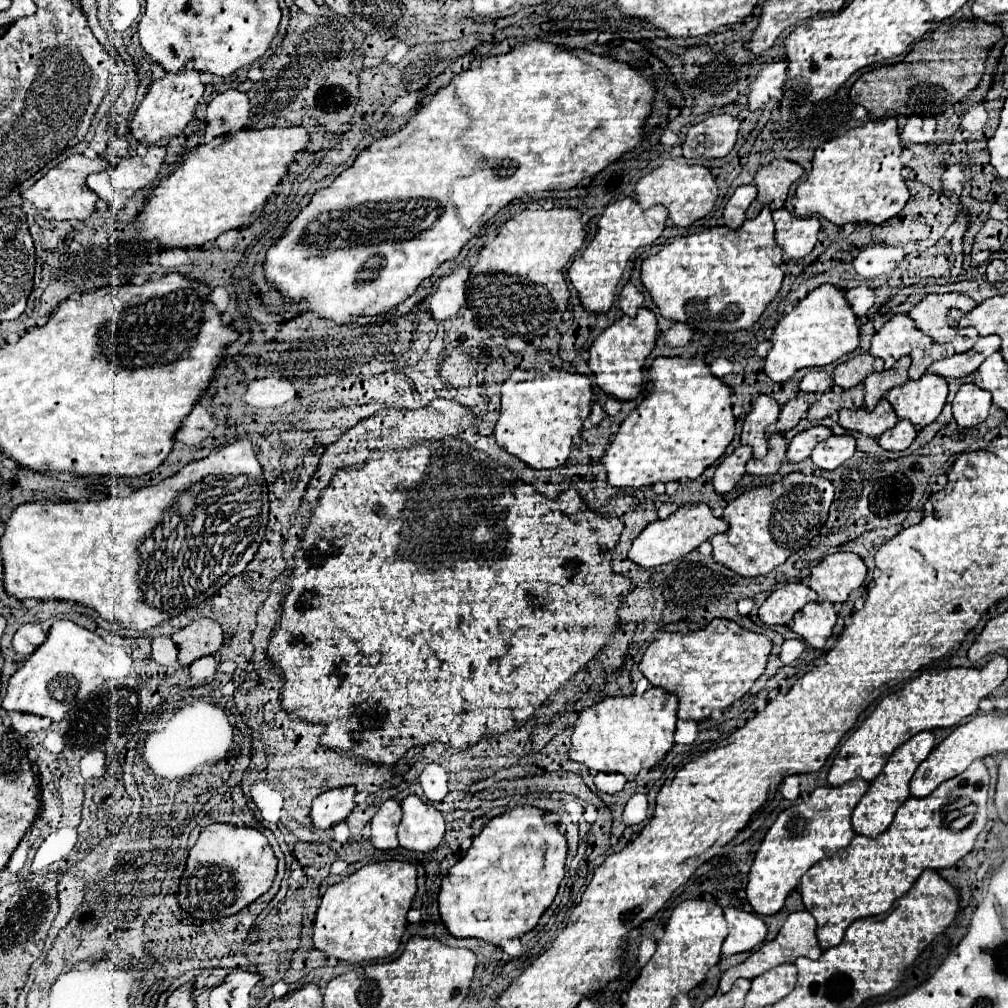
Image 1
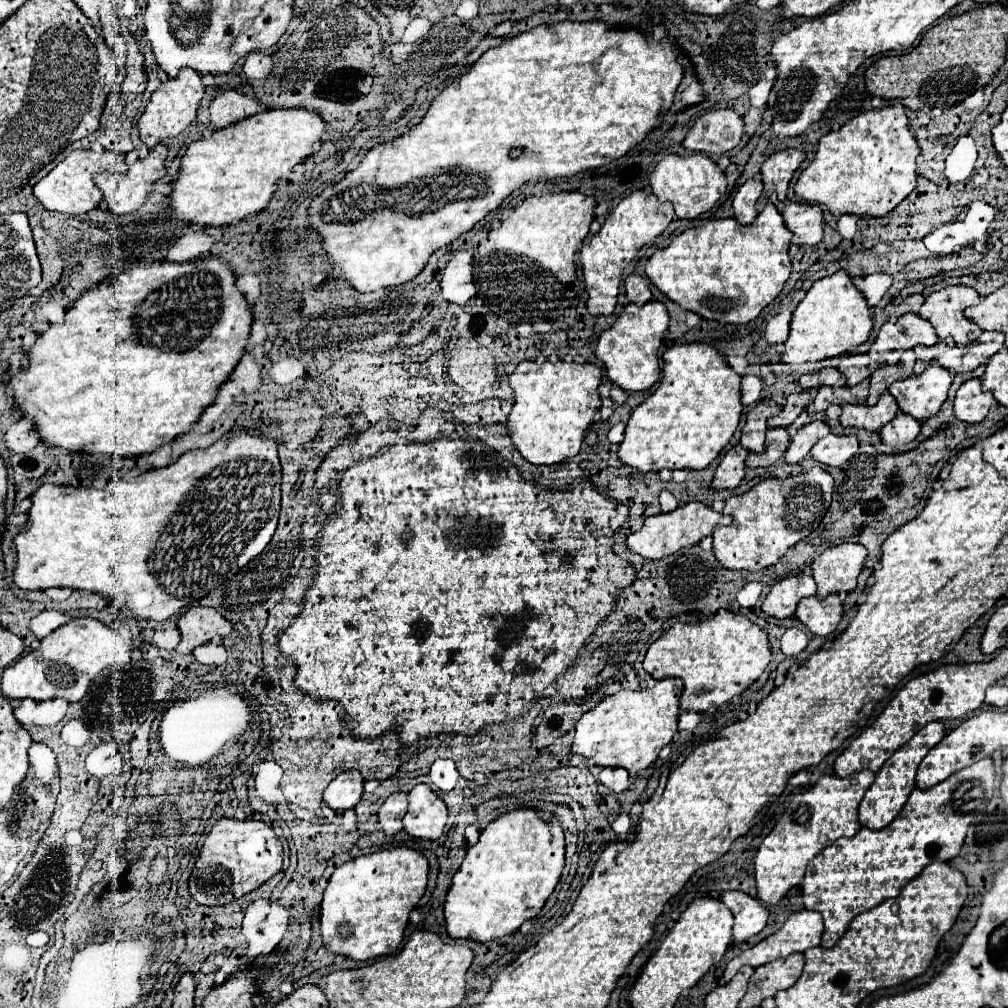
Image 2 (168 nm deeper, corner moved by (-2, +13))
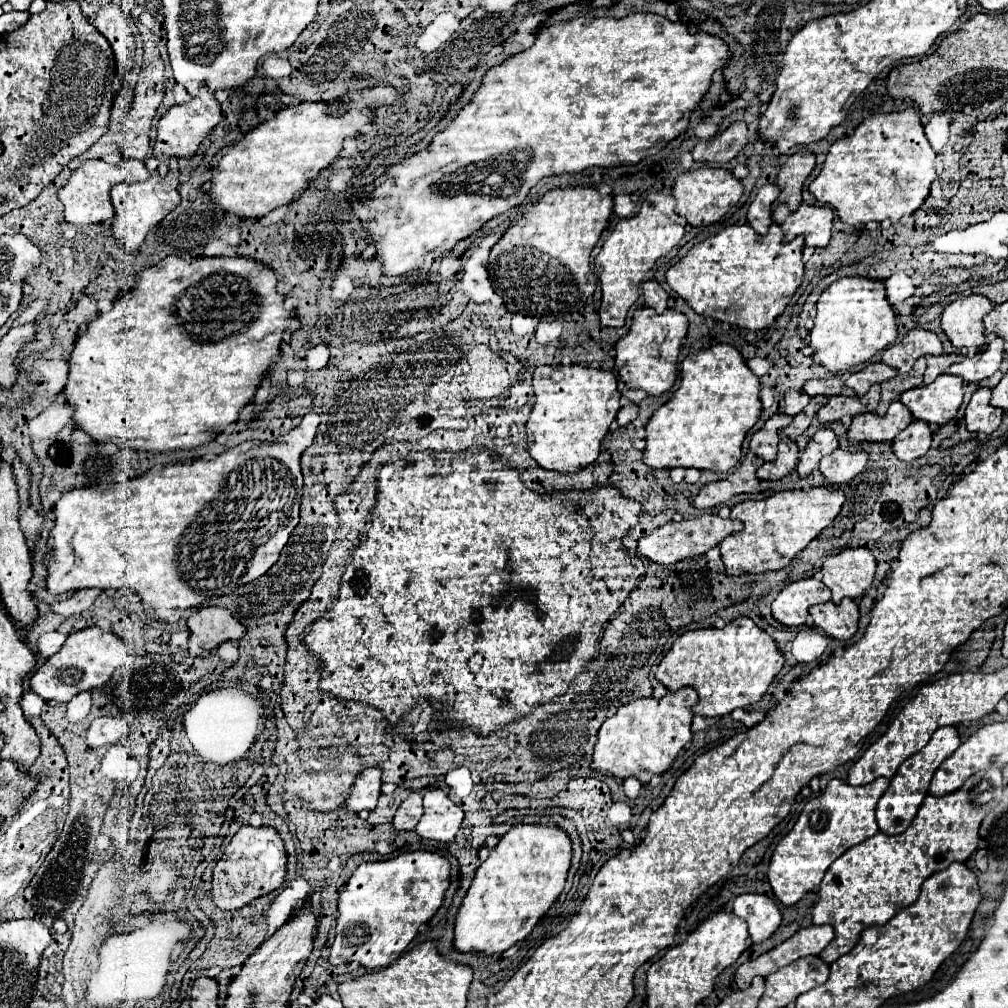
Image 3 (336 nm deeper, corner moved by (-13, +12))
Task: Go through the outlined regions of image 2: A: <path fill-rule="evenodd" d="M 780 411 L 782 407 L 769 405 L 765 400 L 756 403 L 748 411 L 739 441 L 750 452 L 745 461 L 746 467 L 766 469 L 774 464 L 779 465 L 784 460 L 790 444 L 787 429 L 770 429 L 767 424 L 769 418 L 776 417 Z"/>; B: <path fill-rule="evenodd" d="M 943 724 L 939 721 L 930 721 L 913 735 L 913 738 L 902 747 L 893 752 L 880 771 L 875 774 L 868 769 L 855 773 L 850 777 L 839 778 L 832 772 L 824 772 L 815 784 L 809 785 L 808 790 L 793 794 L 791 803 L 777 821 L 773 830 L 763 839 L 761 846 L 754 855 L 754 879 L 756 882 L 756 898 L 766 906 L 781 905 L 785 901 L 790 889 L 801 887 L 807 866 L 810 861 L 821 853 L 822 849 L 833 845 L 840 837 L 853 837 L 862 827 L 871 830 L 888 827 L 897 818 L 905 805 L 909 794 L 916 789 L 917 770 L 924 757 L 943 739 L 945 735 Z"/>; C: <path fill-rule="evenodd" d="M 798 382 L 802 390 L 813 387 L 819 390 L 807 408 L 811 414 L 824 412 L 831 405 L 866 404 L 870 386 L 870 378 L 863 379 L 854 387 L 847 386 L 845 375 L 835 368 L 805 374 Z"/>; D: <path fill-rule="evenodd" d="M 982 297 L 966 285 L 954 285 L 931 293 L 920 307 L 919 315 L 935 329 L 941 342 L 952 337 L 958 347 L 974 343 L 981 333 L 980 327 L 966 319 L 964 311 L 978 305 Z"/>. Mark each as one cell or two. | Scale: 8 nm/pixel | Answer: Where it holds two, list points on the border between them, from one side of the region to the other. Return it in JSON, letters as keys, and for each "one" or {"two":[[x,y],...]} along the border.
{"A":{"two":[[768,428],[765,434],[763,449],[760,452],[750,453]]},"B":{"two":[[876,774],[857,807],[857,816],[862,825]]},"C":{"two":[[846,386],[823,385],[817,388]]},"D":"one"}

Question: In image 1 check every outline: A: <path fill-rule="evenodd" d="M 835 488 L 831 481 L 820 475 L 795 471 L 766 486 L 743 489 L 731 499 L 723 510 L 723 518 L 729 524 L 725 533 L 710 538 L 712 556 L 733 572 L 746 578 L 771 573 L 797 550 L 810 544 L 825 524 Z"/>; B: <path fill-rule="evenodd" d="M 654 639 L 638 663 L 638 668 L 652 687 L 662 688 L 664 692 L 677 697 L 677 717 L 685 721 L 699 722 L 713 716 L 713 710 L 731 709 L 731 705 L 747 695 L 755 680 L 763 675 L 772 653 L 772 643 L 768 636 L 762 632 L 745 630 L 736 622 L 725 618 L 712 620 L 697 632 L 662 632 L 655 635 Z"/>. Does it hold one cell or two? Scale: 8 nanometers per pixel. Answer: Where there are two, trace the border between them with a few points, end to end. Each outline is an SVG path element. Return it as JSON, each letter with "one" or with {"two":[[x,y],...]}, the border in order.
{"A":"one","B":"one"}

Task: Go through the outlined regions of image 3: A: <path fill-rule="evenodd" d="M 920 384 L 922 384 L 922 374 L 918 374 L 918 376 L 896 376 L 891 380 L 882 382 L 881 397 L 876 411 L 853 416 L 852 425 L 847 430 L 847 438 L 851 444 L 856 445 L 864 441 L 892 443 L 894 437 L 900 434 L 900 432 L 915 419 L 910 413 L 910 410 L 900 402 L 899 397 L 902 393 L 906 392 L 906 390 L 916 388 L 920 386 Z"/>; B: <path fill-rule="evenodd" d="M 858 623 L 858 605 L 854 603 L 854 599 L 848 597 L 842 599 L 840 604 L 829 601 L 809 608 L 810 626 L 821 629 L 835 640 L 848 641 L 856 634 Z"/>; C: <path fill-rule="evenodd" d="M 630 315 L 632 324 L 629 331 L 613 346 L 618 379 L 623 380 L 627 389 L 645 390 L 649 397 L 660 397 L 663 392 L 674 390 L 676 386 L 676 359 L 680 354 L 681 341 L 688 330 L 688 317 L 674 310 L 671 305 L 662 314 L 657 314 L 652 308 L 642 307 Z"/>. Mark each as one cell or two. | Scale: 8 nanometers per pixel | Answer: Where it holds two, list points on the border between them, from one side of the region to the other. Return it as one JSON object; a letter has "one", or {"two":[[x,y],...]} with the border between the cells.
{"A":{"two":[[898,399],[894,399],[882,415],[874,412]]},"B":"one","C":"one"}

